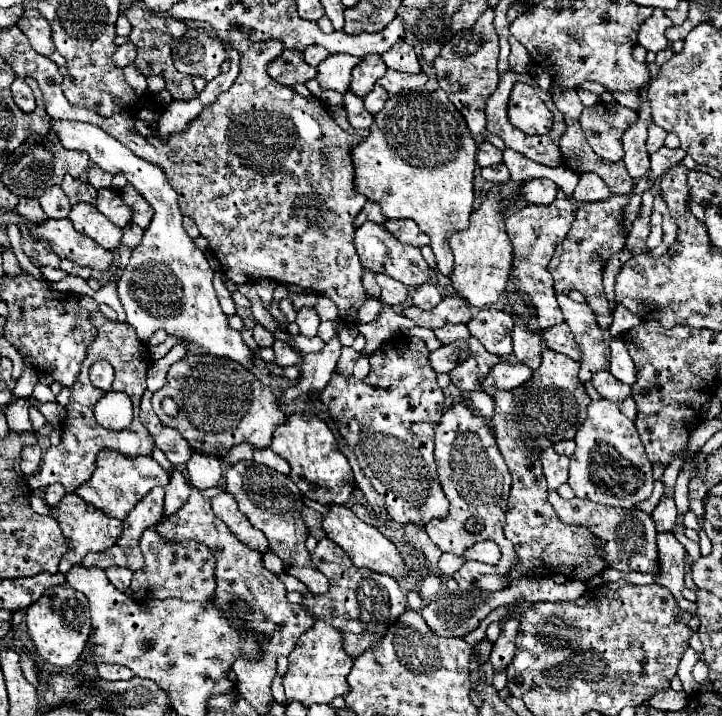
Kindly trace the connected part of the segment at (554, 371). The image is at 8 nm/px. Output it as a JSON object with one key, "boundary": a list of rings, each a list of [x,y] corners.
{"boundary":[[[546,348],[546,352],[542,352],[542,364],[534,372],[530,384],[524,384],[522,388],[518,388],[514,392],[496,392],[494,394],[496,414],[492,420],[492,428],[496,434],[498,448],[512,474],[512,490],[510,490],[510,498],[508,498],[510,510],[506,514],[506,528],[504,528],[506,538],[514,544],[514,550],[518,554],[518,566],[514,566],[508,574],[512,578],[564,574],[568,580],[588,582],[590,578],[594,578],[596,574],[600,574],[606,568],[606,562],[602,562],[602,558],[598,556],[598,550],[596,550],[598,540],[592,540],[590,532],[586,532],[584,528],[566,528],[566,524],[562,524],[558,520],[554,508],[550,506],[550,502],[546,498],[548,490],[546,490],[542,466],[538,466],[536,458],[532,458],[532,454],[530,454],[530,448],[546,448],[558,440],[574,438],[576,430],[586,420],[586,408],[590,404],[590,396],[586,394],[584,384],[578,380],[578,372],[580,372],[580,368],[578,368],[576,360],[572,360],[570,356],[556,354],[554,350]]]}

